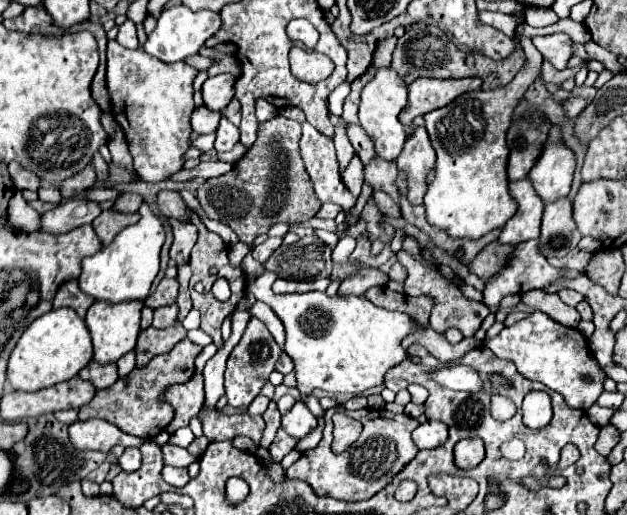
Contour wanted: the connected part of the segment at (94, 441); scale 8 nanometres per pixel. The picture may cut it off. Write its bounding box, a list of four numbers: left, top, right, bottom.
[70,419,168,453]

